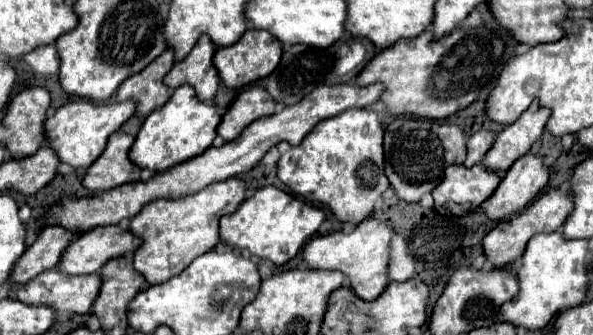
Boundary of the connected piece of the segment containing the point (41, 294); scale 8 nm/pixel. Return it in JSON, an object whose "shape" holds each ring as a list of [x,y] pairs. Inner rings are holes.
{"shape":[[[58,267],[48,269],[44,273],[40,273],[38,277],[34,277],[30,283],[26,283],[20,291],[18,291],[18,299],[22,303],[28,305],[50,305],[56,307],[56,311],[74,311],[74,313],[88,313],[90,307],[94,305],[98,293],[100,293],[100,285],[102,279],[98,273],[90,273],[90,275],[66,275],[62,273]]]}

